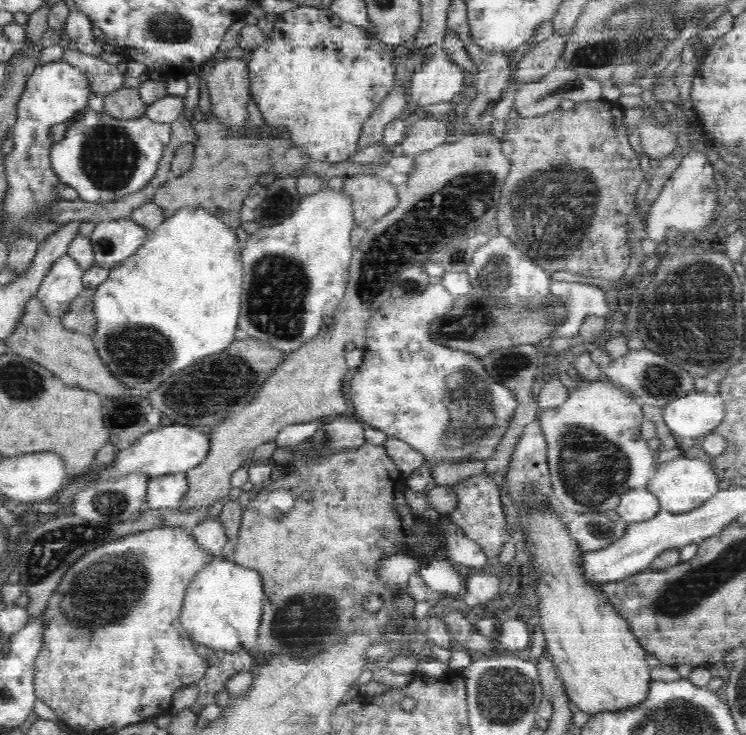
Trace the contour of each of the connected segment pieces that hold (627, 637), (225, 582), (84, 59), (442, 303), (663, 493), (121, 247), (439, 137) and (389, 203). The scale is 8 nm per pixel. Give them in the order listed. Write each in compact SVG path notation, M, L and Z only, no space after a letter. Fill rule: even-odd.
M550 508L550 510L536 510L526 520L528 538L534 554L534 566L538 566L540 582L538 582L537 612L541 632L544 633L546 651L557 672L560 673L562 688L565 689L568 701L584 714L589 716L598 711L619 709L640 703L645 698L645 692L650 679L650 665L644 659L645 650L632 632L628 630L628 622L619 615L607 595L602 591L600 584L590 583L584 573L582 563L583 551L572 537L570 527L562 522L562 518Z
M213 558L196 573L185 590L179 620L192 640L213 648L238 652L257 649L262 617L262 580L256 570L240 566L231 559Z
M66 47L61 60L75 66L77 69L80 69L84 72L84 74L86 74L91 91L94 94L102 94L104 96L124 87L125 75L120 73L120 70L116 67L116 65L105 62L103 59L100 59L100 56L96 56L96 54L88 54L82 50L76 50L76 48L72 49Z
M433 280L419 295L406 299L390 297L390 300L382 302L365 328L364 361L353 369L346 384L349 385L348 402L354 418L410 445L421 452L425 462L432 467L442 462L460 464L482 460L486 463L494 456L494 448L498 448L498 442L519 406L514 393L492 378L480 359L448 349L428 338L429 322L447 314L453 300L446 287Z
M686 457L658 466L658 470L649 479L646 488L649 489L651 494L658 497L660 506L664 511L672 514L682 514L685 511L702 506L706 500L712 498L712 495L719 490L719 481L720 479L710 463L702 459L692 458L690 460L690 457Z
M130 217L100 221L89 235L95 264L114 269L144 244L147 233Z
M417 115L409 122L407 136L401 142L404 156L415 157L446 143L448 125L441 117Z
M366 171L345 180L343 190L354 201L355 224L370 228L379 218L390 213L399 204L397 186L392 185L378 173Z

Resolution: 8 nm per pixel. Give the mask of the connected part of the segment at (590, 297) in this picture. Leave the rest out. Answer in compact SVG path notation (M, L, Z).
M553 281L549 286L550 293L560 297L566 307L567 318L564 324L557 328L556 337L566 339L578 338L578 330L586 316L606 317L614 308L614 299L611 291L600 288L596 282L589 283Z

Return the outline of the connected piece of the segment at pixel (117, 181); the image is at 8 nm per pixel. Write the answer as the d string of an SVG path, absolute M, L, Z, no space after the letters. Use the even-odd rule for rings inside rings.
M90 109L67 129L64 139L51 149L51 166L64 184L72 186L84 202L114 202L127 197L144 186L159 169L164 150L171 140L171 126L150 121L146 115L130 120L120 120L104 112Z

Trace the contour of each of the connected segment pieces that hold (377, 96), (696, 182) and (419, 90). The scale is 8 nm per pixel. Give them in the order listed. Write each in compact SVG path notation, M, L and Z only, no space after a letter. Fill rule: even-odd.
M300 5L295 10L288 10L280 14L269 32L265 37L264 44L257 46L251 54L251 61L248 63L248 80L249 80L249 96L255 99L264 122L268 130L274 130L278 134L278 130L290 128L290 138L300 148L300 152L304 156L310 157L310 160L322 161L325 163L340 163L346 158L351 157L360 150L360 139L362 138L363 124L370 118L370 115L376 106L390 94L394 84L396 84L396 75L394 75L393 59L390 59L390 51L385 45L376 38L371 38L364 30L355 24L344 22L334 15L328 9L319 9L318 7Z
M692 151L684 156L678 170L665 182L660 194L651 204L645 219L647 238L654 241L664 241L668 230L682 232L697 231L711 224L716 216L718 206L717 182L713 167L710 163L711 153L706 151Z
M434 43L424 48L424 60L422 66L412 74L410 78L409 93L411 99L420 106L450 101L458 96L460 89L464 86L465 70L454 64L450 52L441 43Z

